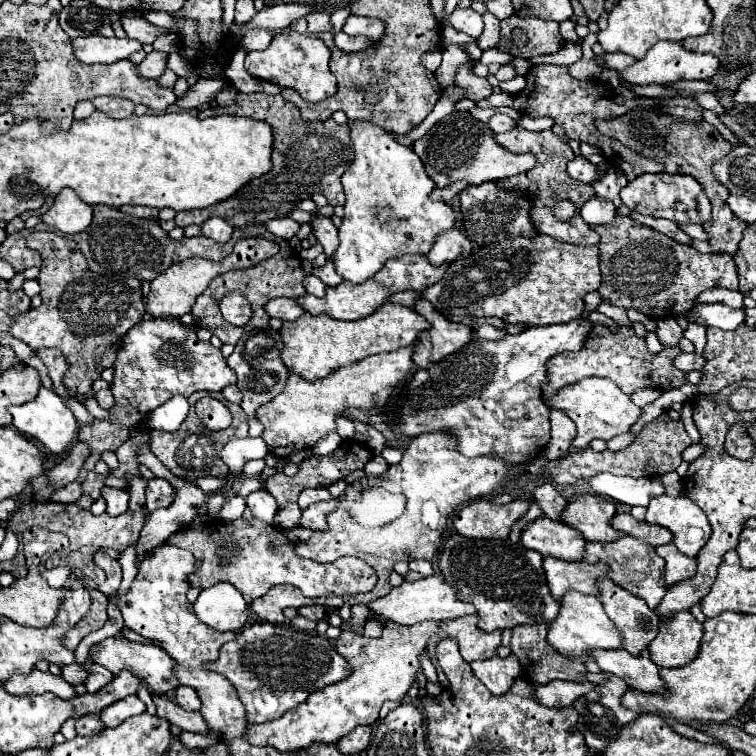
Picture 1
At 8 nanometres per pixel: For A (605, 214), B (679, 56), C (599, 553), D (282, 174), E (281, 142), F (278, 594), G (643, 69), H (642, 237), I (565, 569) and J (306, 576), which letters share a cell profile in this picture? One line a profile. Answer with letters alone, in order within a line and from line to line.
A
B G
C
D E
F
H
I
J

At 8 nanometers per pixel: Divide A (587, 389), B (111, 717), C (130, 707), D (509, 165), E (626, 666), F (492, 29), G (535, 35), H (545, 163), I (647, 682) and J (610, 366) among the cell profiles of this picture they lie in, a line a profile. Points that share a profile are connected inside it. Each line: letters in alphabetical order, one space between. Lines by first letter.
A
B C
D
E I
F
G
H
J

